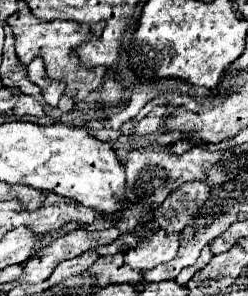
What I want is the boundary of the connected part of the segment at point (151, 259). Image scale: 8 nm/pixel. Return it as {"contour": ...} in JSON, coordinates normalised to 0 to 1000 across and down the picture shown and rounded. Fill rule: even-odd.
{"contour":[[[637,777],[605,811],[565,818],[548,838],[500,851],[508,892],[548,912],[605,912],[637,892],[685,885],[718,851],[718,791],[669,791]]]}

